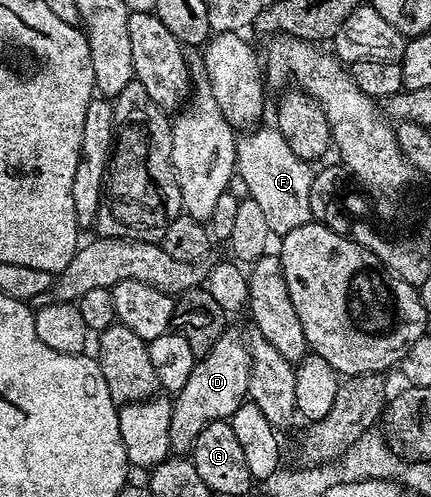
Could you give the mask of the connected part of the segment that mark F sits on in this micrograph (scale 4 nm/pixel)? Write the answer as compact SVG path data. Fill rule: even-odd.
M275 126L264 127L253 127L237 139L235 171L246 180L250 197L263 211L271 235L279 238L312 220L310 186L314 168L290 150L287 138Z

